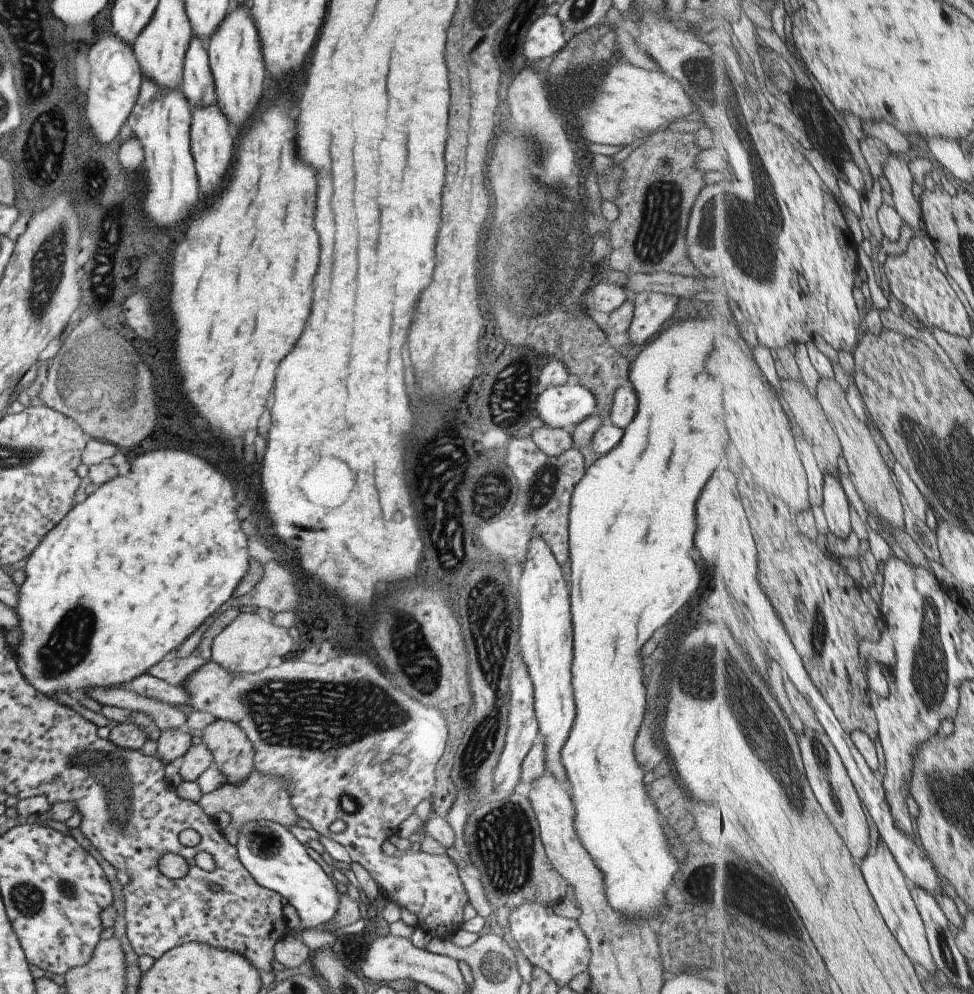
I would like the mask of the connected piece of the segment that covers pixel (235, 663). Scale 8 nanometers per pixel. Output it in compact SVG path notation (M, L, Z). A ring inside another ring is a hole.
M260 611L241 612L241 614L223 632L208 645L210 660L230 673L252 675L265 670L272 657L283 658L294 648L293 639L288 630L278 628L271 623L270 616Z

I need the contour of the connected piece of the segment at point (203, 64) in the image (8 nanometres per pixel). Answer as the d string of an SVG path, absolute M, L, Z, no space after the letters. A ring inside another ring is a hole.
M194 37L189 43L183 65L182 90L191 103L191 110L196 105L210 105L216 102L214 78L210 69L206 42Z

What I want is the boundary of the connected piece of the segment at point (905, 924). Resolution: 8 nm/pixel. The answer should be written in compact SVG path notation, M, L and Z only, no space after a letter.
M881 838L880 844L874 852L865 859L862 865L864 877L870 886L872 895L875 897L884 919L895 933L900 944L903 945L906 953L915 961L929 971L932 977L936 977L938 966L931 950L931 943L928 939L927 927L922 914L918 909L916 900L913 898L912 885L905 876L902 868L898 865L893 851L888 844Z

